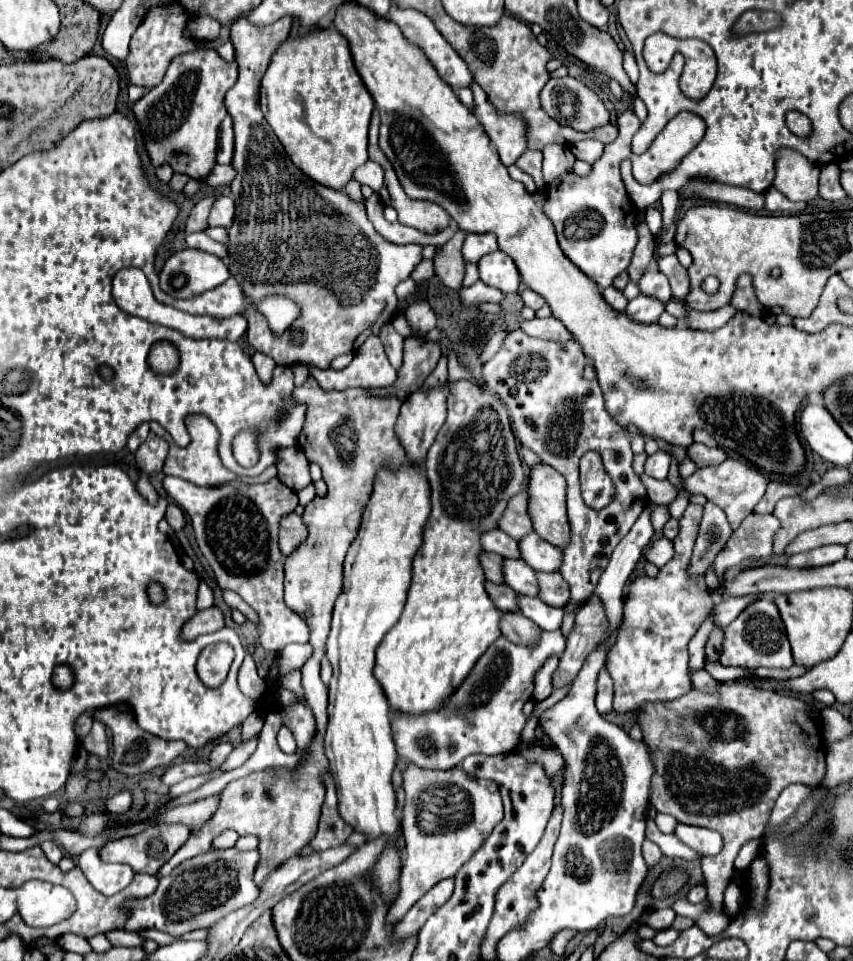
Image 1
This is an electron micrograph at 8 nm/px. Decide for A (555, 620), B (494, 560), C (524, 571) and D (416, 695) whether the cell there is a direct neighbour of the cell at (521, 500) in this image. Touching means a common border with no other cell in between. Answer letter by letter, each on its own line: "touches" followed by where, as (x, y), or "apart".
A: apart
B: apart
C: apart
D: touches (507, 505)

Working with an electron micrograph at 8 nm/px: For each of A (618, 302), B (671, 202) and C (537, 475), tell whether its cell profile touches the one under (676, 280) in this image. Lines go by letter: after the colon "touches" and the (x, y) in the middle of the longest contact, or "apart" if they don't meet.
A: apart
B: apart
C: apart

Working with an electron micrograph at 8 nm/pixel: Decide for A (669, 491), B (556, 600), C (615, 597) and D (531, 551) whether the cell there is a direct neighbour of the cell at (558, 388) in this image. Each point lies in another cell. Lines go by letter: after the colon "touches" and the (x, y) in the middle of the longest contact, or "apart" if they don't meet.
A: touches (645, 488)
B: touches (568, 585)
C: touches (617, 545)
D: touches (561, 560)

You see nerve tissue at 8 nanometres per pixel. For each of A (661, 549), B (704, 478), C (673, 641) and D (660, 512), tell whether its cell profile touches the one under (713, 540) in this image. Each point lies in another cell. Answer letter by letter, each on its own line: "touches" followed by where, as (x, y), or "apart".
A: apart
B: touches (723, 512)
C: touches (693, 549)
D: apart

